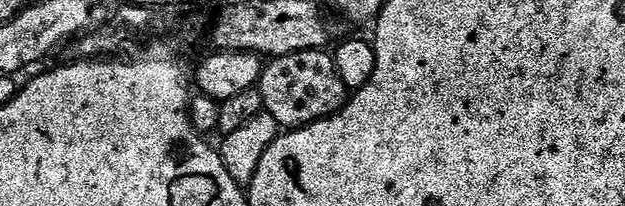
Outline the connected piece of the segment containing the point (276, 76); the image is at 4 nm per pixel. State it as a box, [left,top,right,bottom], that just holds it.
[258,50,350,129]

